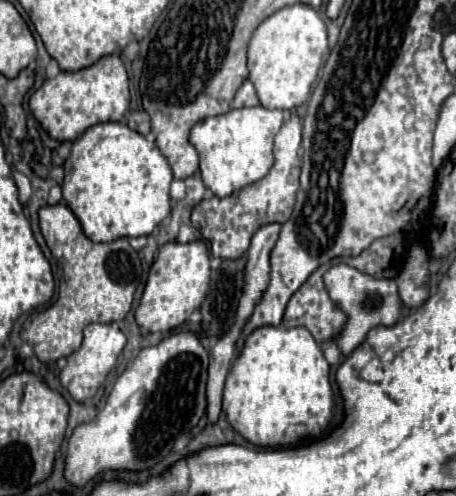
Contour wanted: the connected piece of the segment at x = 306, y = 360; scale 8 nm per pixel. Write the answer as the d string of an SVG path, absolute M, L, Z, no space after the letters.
M262 326L250 332L244 340L242 350L232 360L222 408L230 426L242 434L248 442L264 448L296 446L304 440L318 438L332 420L332 388L328 380L328 362L306 328L284 328L284 326Z

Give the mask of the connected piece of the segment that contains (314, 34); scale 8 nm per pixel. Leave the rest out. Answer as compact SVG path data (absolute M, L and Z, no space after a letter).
M308 4L284 6L266 18L248 44L250 80L264 108L292 110L304 104L318 76L322 56L328 52L328 30L320 14Z

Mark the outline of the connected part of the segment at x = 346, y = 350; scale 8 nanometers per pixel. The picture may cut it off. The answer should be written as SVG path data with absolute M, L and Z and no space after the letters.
M336 264L324 274L324 282L326 282L326 290L328 290L330 300L348 316L342 332L334 338L336 346L340 348L340 352L344 356L348 356L354 348L358 348L358 344L362 344L362 340L366 340L370 328L394 326L398 322L402 302L400 302L398 288L396 288L394 280L364 274L348 264Z

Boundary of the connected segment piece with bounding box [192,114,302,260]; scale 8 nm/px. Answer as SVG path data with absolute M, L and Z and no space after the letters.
M292 114L276 134L274 140L276 162L262 180L242 188L238 194L230 194L226 198L214 196L210 200L202 200L200 204L196 204L196 208L192 210L192 226L198 228L200 234L210 242L210 250L214 256L224 260L236 260L244 256L244 252L250 246L250 238L258 228L272 222L284 224L290 218L296 202L296 192L300 188L298 180L302 164L298 154L300 144L302 144L302 118Z

